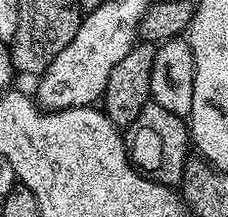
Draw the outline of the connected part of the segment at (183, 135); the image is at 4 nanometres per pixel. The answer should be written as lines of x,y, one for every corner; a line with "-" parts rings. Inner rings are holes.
149,101
126,127
123,135
128,159
140,173
164,186
176,188
183,183
184,168
190,161
190,130
185,119
174,116
174,112
166,112
166,108
162,108
157,102

